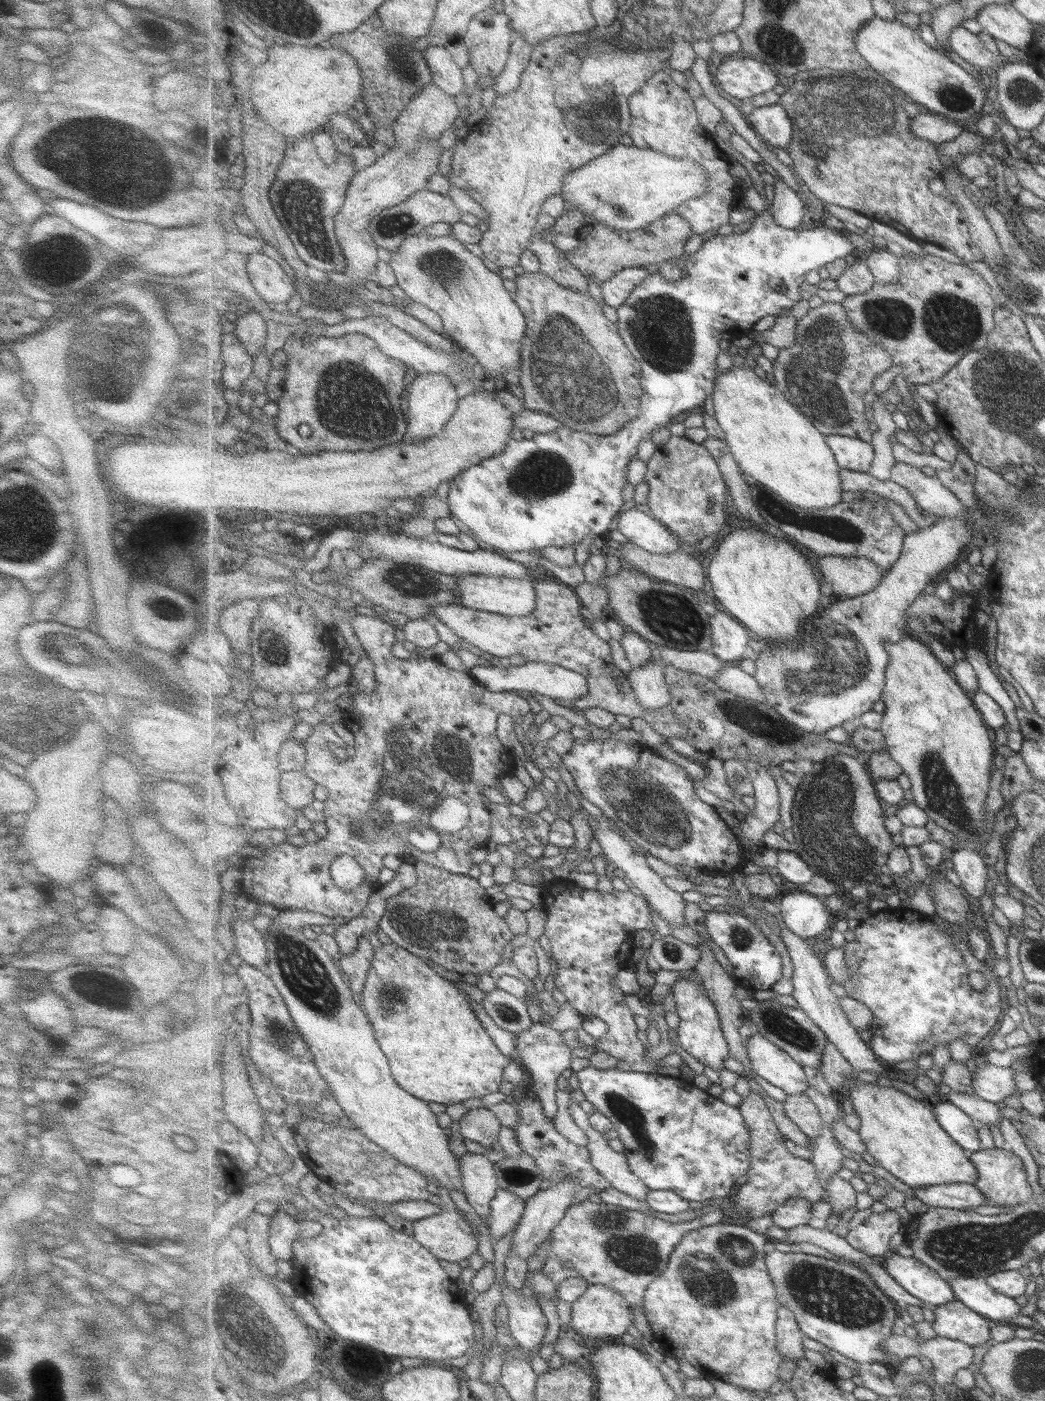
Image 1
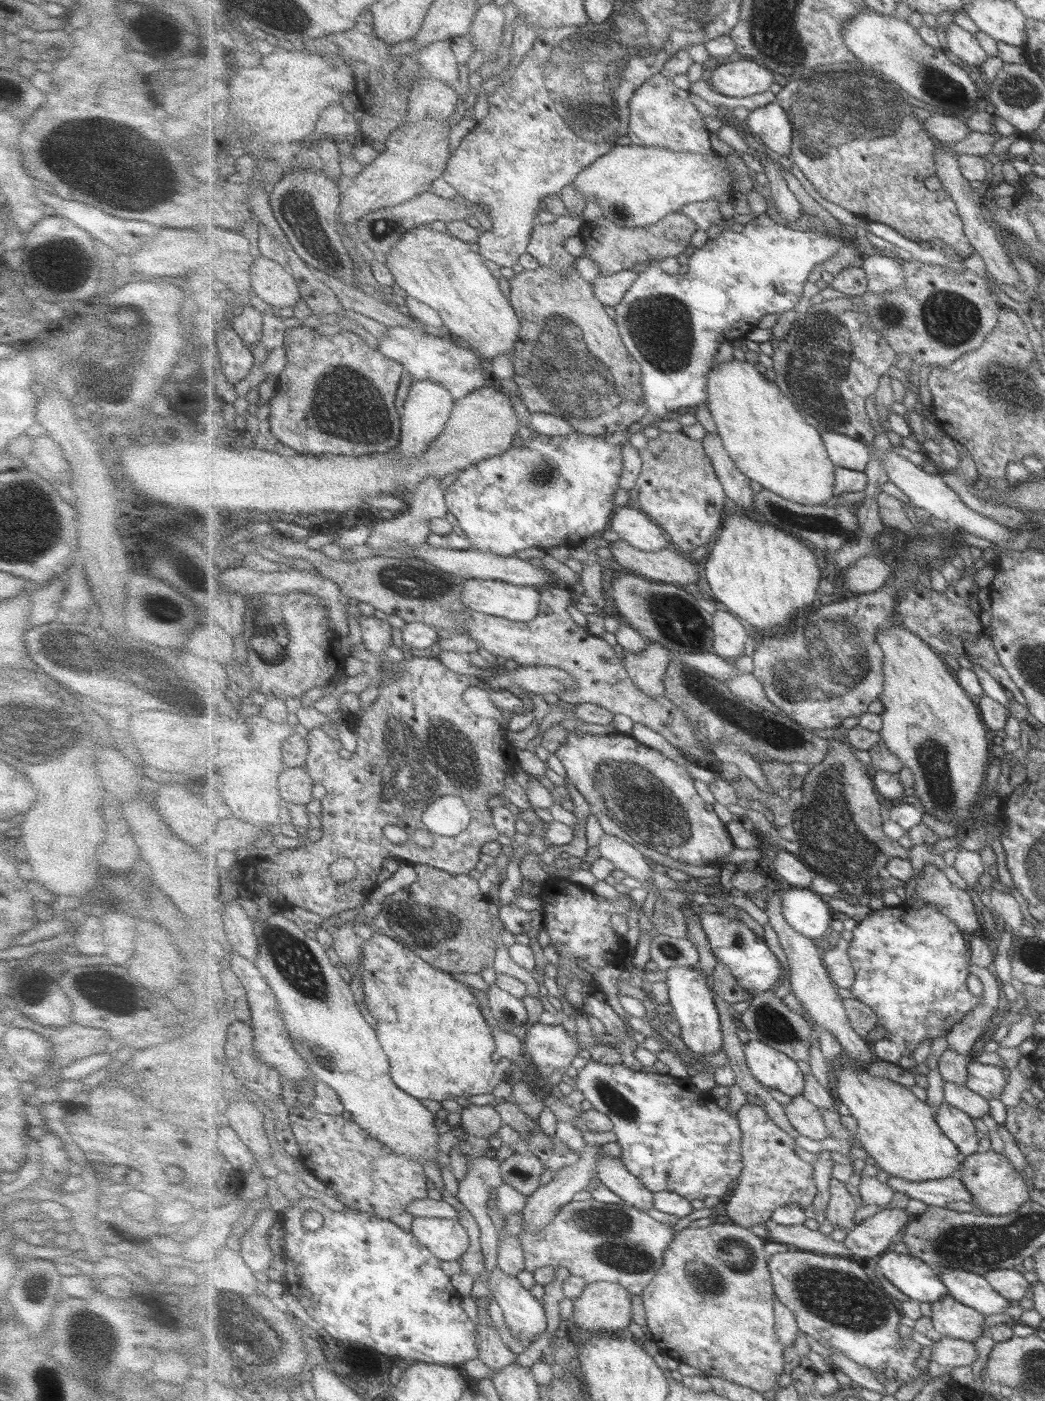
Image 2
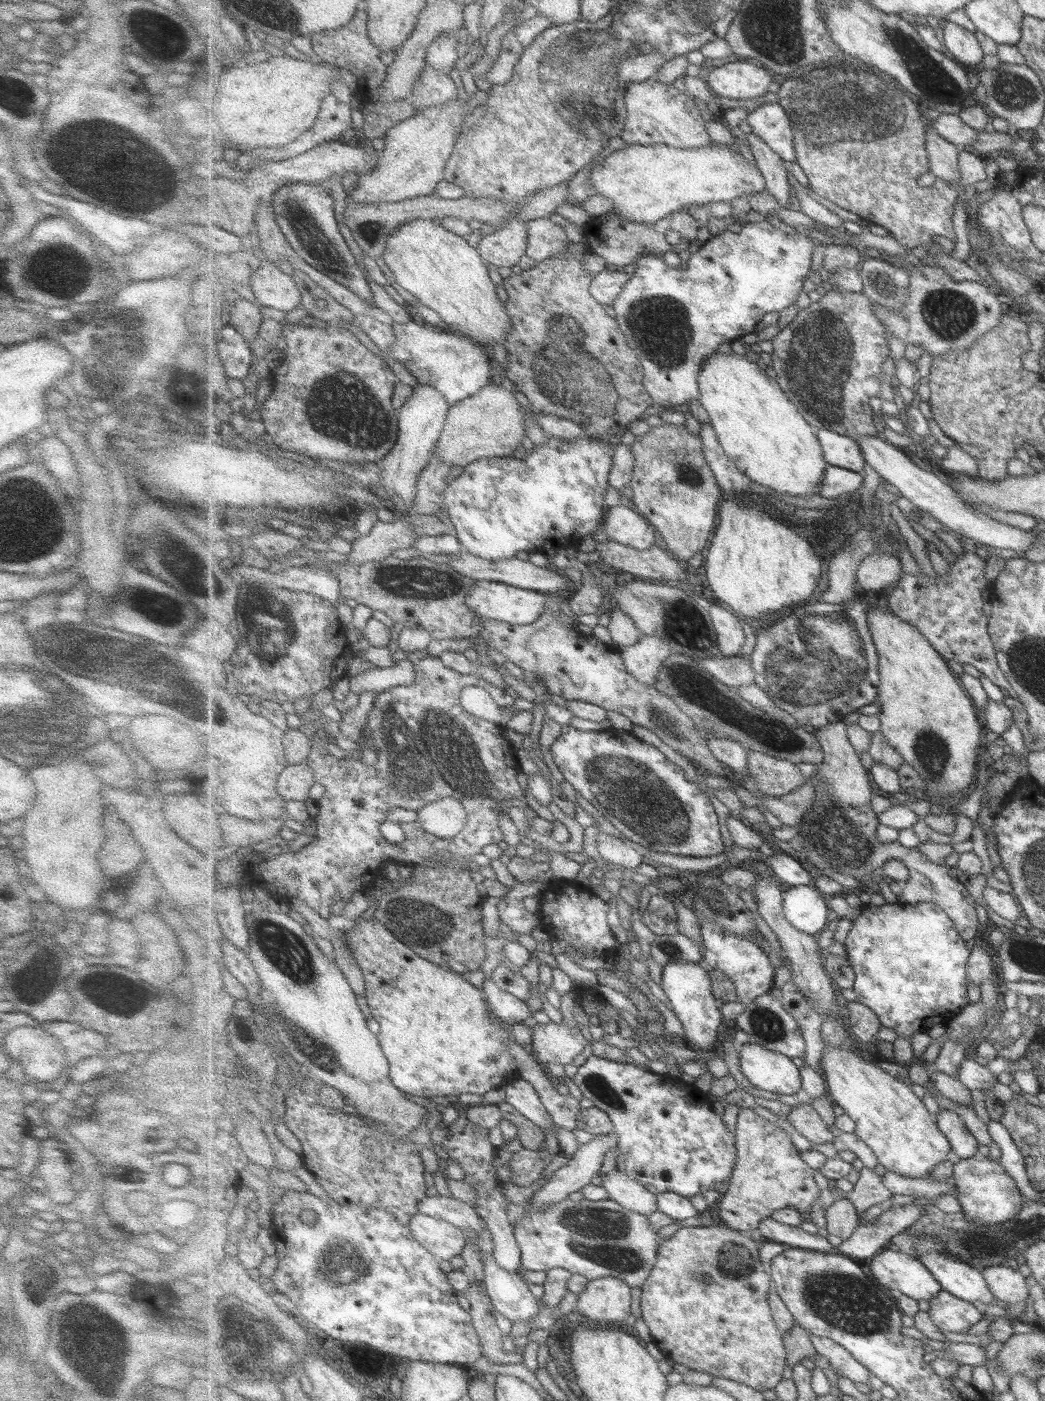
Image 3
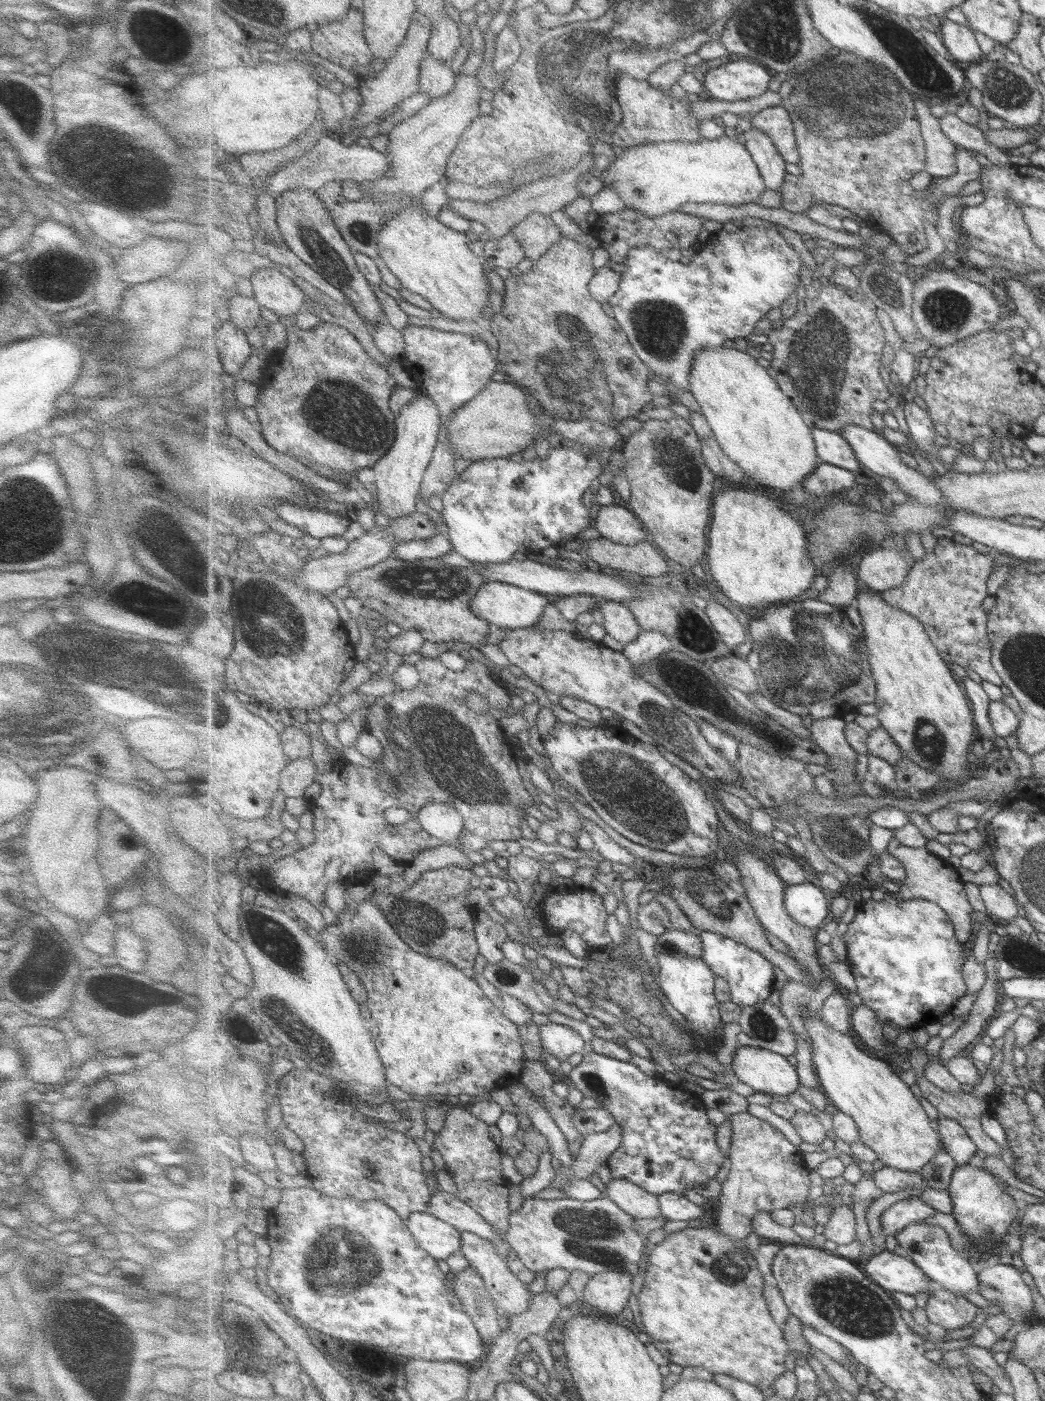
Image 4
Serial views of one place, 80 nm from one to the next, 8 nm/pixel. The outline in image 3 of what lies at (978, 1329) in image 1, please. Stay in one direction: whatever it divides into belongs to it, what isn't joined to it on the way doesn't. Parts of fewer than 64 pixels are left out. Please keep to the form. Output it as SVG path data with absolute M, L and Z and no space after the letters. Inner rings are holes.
M942 1291L931 1300L928 1313L943 1332L957 1332L957 1334L969 1332L983 1318L979 1308L946 1291Z

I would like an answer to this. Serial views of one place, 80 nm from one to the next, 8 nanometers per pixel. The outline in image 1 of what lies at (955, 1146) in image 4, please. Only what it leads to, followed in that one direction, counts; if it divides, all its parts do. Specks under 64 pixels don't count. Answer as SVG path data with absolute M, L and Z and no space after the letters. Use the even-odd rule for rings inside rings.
M949 1101L938 1102L933 1109L939 1124L964 1149L972 1153L981 1150L981 1138L977 1134L978 1124L965 1111Z

